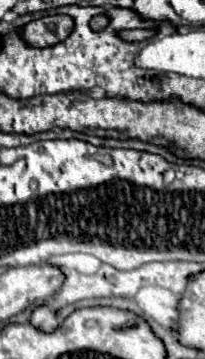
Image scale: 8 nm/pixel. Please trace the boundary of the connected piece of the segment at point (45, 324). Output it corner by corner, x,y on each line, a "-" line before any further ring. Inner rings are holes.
46,305
34,309
34,313
32,313
32,317
30,317
30,323
32,323
36,329
44,331
44,333
52,333
52,331
58,327
56,313
54,313
50,307
46,307

